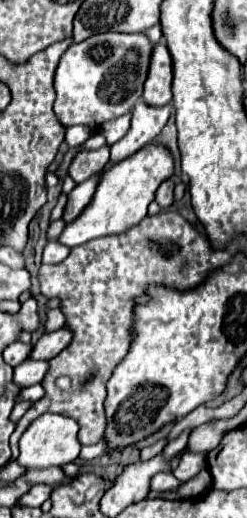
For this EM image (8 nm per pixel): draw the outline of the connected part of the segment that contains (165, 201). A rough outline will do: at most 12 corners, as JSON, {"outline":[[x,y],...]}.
{"outline":[[174,182],[160,184],[156,202],[162,210],[174,202]]}

